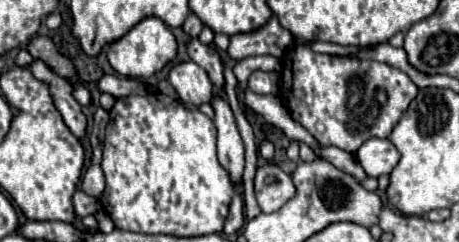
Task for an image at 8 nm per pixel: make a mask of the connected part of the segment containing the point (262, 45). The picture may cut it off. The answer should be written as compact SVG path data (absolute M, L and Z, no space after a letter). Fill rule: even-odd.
M270 17L266 25L262 25L256 31L250 33L238 33L230 37L228 55L234 61L240 61L244 57L252 55L274 55L283 58L289 48L294 44L294 37L288 29L284 29L278 23L278 17Z

